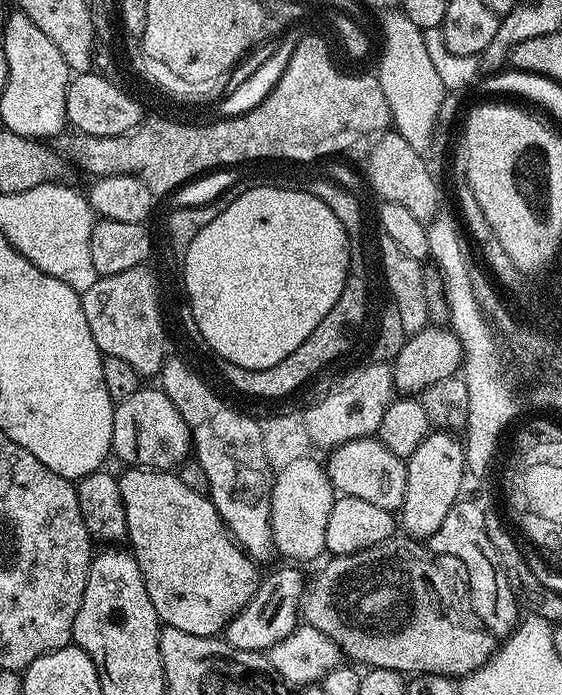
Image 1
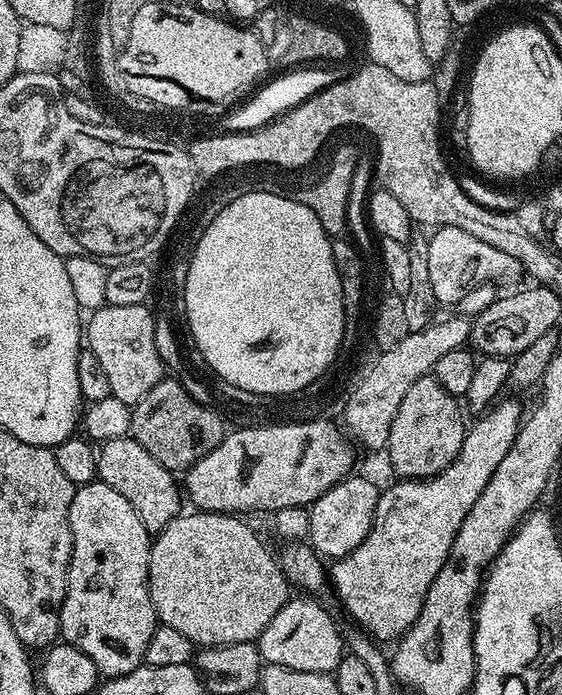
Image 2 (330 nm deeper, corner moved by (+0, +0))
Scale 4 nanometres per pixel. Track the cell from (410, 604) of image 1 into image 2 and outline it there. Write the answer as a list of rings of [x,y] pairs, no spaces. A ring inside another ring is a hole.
[[[188,510],[174,517],[152,540],[148,555],[148,589],[157,621],[174,626],[174,630],[179,630],[193,645],[259,641],[262,630],[270,626],[270,618],[274,618],[290,599],[290,585],[278,566],[277,557],[274,552],[272,556],[271,550],[260,541],[259,534],[244,520],[247,519],[227,512]]]

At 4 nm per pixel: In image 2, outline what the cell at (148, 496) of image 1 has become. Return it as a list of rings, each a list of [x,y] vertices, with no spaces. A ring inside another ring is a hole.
[[[131,435],[113,440],[103,441],[96,453],[96,475],[106,486],[114,486],[134,510],[138,510],[138,518],[142,518],[142,526],[146,526],[149,534],[161,532],[174,517],[181,515],[182,488],[177,477],[158,462]]]

